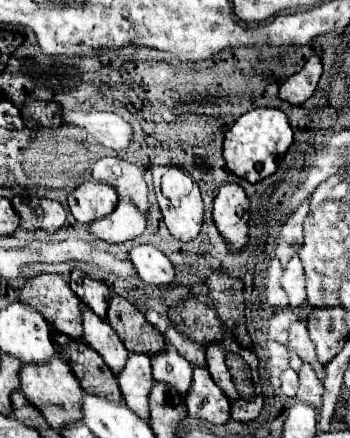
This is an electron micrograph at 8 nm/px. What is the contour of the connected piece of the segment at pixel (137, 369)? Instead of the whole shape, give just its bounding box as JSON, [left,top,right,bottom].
[118,352,154,422]

